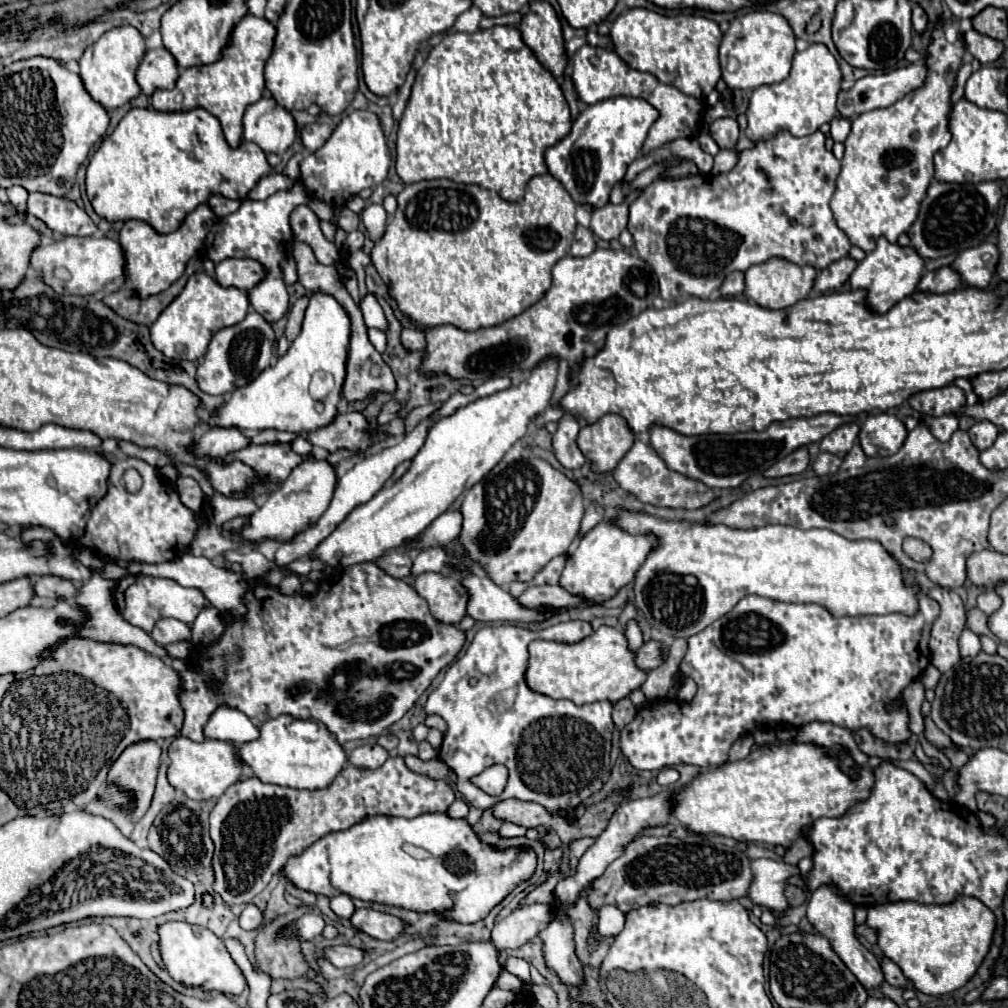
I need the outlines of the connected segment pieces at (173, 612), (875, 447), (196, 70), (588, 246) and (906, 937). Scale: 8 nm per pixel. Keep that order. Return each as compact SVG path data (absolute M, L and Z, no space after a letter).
M128 575L116 583L114 589L114 601L124 619L136 627L142 627L144 631L152 631L154 623L160 617L174 617L186 625L190 625L202 607L208 605L208 599L202 595L202 591L194 587L182 587L180 583L174 583L172 579L158 579L150 575Z
M876 413L868 415L864 425L860 427L860 445L870 457L890 457L898 451L906 439L908 431L892 413Z
M246 15L234 27L234 39L224 49L224 55L220 61L216 61L212 65L184 69L172 91L158 89L152 93L150 105L156 111L166 111L166 113L190 111L196 107L206 109L220 121L228 145L237 148L243 139L242 115L250 103L256 103L262 97L264 65L266 65L268 57L272 55L274 37L276 37L276 27L270 21L266 21L262 17Z
M578 225L576 227L576 235L570 248L570 254L574 257L586 257L596 249L596 241L594 241L594 233L588 227Z
M962 895L962 899L954 899L954 903L944 903L944 905L922 905L914 901L878 905L868 909L866 925L878 929L878 947L882 955L898 963L898 967L916 985L918 991L926 995L944 995L964 987L980 967L992 943L992 935L996 929L996 915L984 903L978 903L978 899Z

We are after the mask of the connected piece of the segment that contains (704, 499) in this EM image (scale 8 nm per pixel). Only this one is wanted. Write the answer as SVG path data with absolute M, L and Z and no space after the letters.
M636 441L632 449L622 457L622 461L614 467L614 479L620 483L622 489L630 491L644 503L662 505L662 507L684 507L684 509L698 509L706 503L716 499L716 491L706 487L702 481L688 479L676 471L670 471L664 461L654 453L654 449L648 443Z

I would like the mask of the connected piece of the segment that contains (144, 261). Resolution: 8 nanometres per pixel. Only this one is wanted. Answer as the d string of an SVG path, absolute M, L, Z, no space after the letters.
M204 203L204 205L198 205L190 215L186 215L182 225L172 233L158 233L154 231L154 227L138 219L130 219L124 223L120 231L120 245L126 257L126 277L128 277L128 283L134 283L134 289L140 297L156 295L168 289L184 273L188 259L202 251L204 239L208 235L206 223L210 223L210 219L214 217L216 215L210 209L210 205Z

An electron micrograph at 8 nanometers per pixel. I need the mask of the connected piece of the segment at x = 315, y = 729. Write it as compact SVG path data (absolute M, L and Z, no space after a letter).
M280 715L260 725L260 737L238 749L238 757L260 781L294 789L326 789L348 763L348 753L326 725L290 715Z

